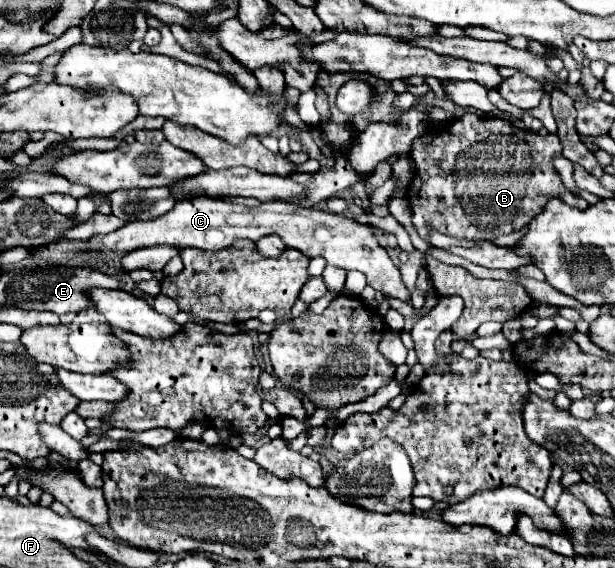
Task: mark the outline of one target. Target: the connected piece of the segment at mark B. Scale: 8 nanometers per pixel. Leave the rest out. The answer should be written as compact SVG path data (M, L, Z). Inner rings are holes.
M464 114L444 130L416 139L418 143L412 144L410 153L416 169L406 196L410 200L412 222L420 238L428 240L430 230L436 230L468 242L492 242L500 234L510 234L512 228L522 228L526 220L532 220L544 210L550 198L560 198L570 206L576 204L576 208L588 206L586 200L564 188L552 166L554 154L562 152L556 134L530 134L528 142L520 140L520 136L496 136L490 140L492 144L480 144L482 150L476 150L476 154L472 150L472 158L460 158L454 172L457 155L468 150L473 143L487 141L489 132L512 134L515 130L510 122L500 118ZM486 146L490 146L492 156L486 156Z

